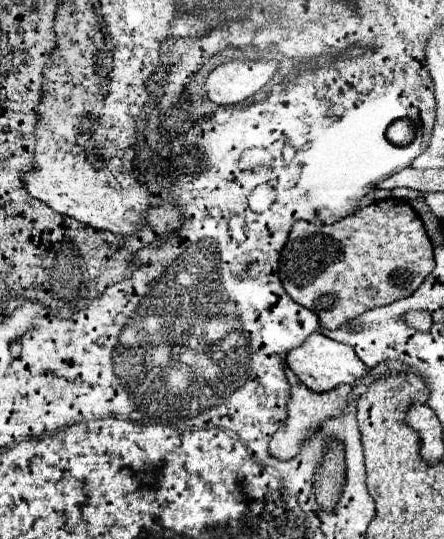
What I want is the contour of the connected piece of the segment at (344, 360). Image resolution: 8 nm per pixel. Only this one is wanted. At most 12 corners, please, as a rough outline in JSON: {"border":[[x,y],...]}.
{"border":[[311,333],[287,365],[317,393],[367,375],[353,347]]}

